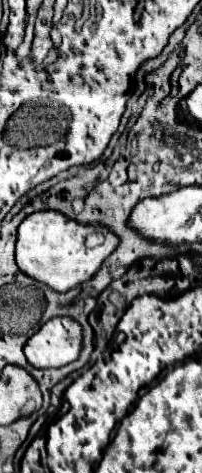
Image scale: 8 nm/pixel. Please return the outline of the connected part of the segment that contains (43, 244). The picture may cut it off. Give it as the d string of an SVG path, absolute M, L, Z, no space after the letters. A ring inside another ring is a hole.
M41 210L29 214L21 226L17 236L17 266L31 278L41 284L51 286L57 292L67 292L87 280L101 268L103 260L119 246L119 238L113 230L105 228L105 242L97 248L87 248L85 240L89 234L97 230L97 224L79 224L57 210Z

